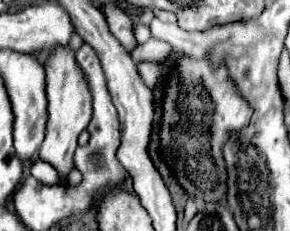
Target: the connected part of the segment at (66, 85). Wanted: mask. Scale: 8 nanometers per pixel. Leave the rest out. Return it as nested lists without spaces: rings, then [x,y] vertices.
[[[57,47],[51,57],[45,63],[47,71],[47,101],[49,101],[49,117],[47,117],[47,129],[45,129],[45,141],[39,149],[39,157],[53,165],[59,173],[61,183],[67,181],[67,175],[75,169],[73,155],[77,149],[77,137],[85,127],[89,125],[91,119],[91,93],[87,89],[87,83],[83,79],[81,69],[75,63],[75,53],[71,49]]]

